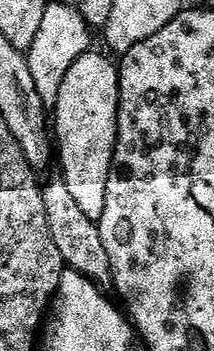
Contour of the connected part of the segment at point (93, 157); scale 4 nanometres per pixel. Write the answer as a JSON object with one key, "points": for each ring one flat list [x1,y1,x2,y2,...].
{"points":[[91,52,80,56,80,60,68,68,68,76,64,76,64,84,60,84,58,103,52,107,52,130,56,135,56,158,57,161,62,161,60,176,68,184,73,198,88,216,88,220,98,223,104,216,108,176,118,143,118,66,115,63,110,63,102,54]]}

